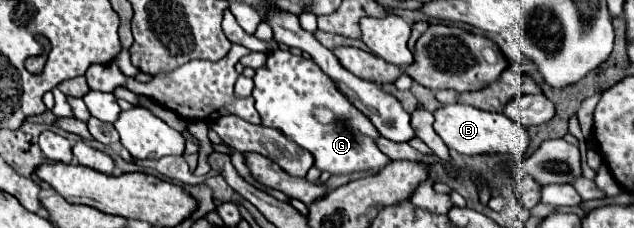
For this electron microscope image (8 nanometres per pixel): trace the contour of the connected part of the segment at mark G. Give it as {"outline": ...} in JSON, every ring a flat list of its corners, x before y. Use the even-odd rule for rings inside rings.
{"outline":[[284,49,270,51,266,65,256,69,252,97,256,101,260,125,282,131,288,139,296,141,296,145,310,151,314,155,314,165,320,171,328,171,330,175,350,175,356,171,378,173,390,163,390,157,386,157,376,145,380,133,372,121,338,91,336,83,322,73,312,59,292,55],[318,107,334,111,336,119,328,125,320,123,314,117]]}

